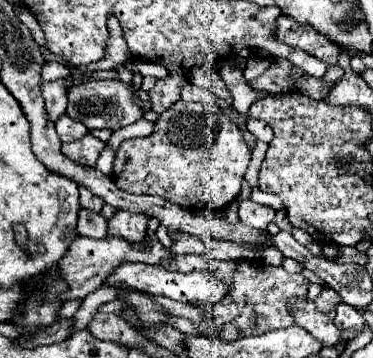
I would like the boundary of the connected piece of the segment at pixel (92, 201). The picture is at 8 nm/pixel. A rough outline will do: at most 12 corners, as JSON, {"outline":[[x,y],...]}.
{"outline":[[79,187],[81,207],[101,211],[103,199],[87,187]]}

